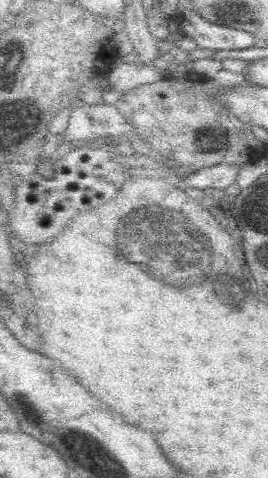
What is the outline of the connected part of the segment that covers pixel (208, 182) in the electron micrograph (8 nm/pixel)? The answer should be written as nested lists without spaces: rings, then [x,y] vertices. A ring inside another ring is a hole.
[[[220,164],[208,167],[204,171],[197,171],[196,175],[192,175],[188,179],[177,179],[176,181],[182,187],[189,187],[197,191],[203,191],[208,187],[226,189],[232,183],[236,183],[238,175],[240,175],[240,167],[238,165]]]

